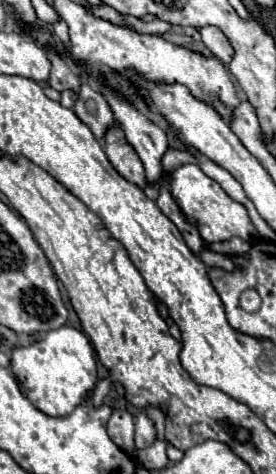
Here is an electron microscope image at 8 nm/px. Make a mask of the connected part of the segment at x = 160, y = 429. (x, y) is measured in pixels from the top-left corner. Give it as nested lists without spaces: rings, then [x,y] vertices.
[[[147,406],[145,412],[149,414],[149,418],[153,418],[153,422],[157,422],[157,438],[165,440],[163,438],[163,432],[165,432],[165,410],[161,406]]]

